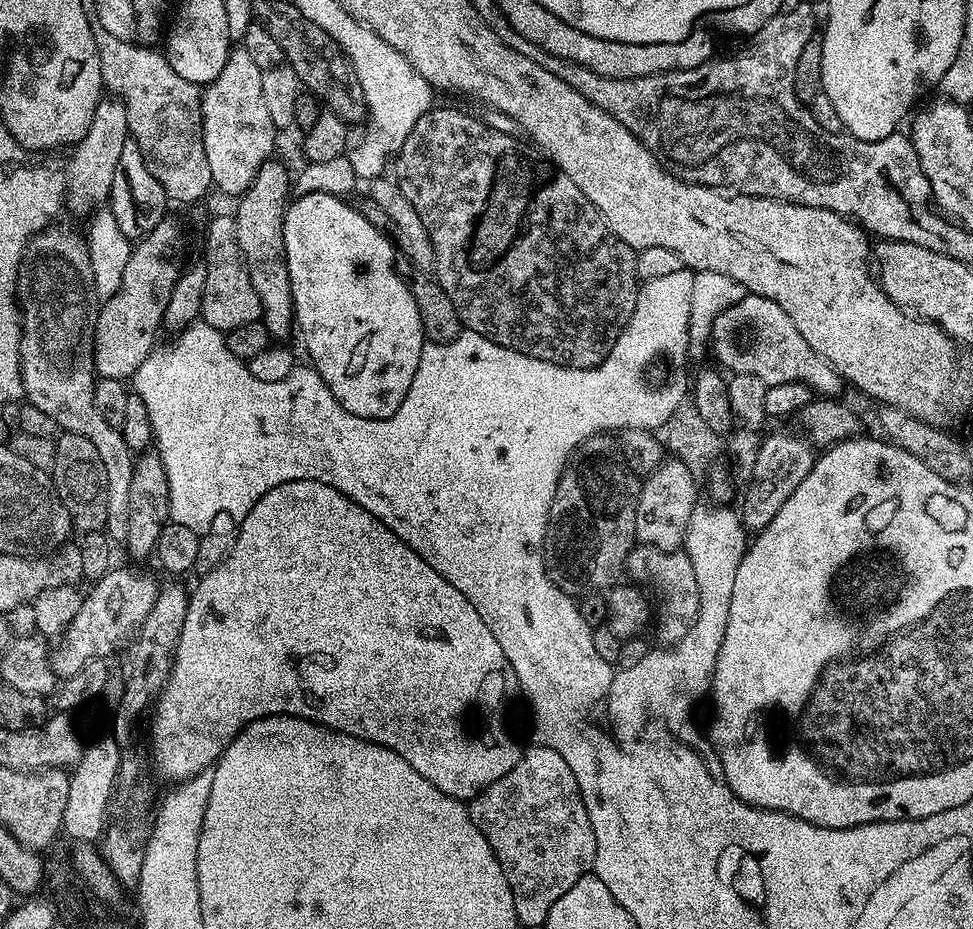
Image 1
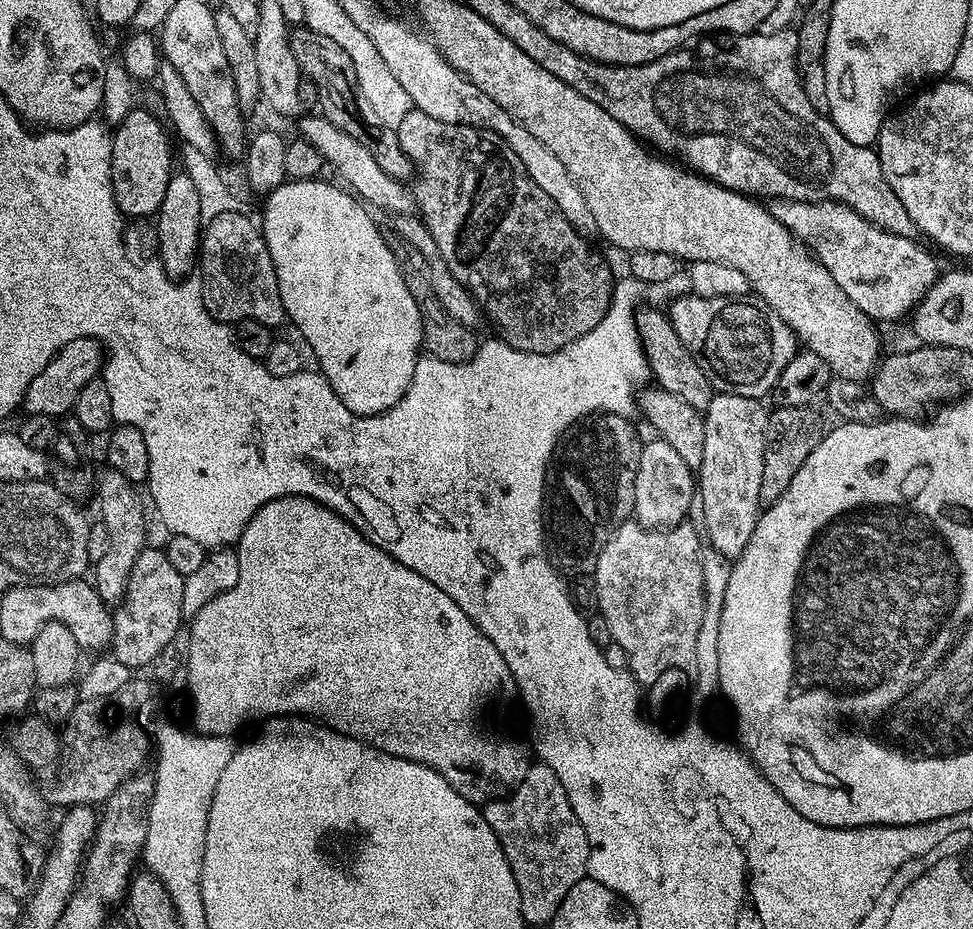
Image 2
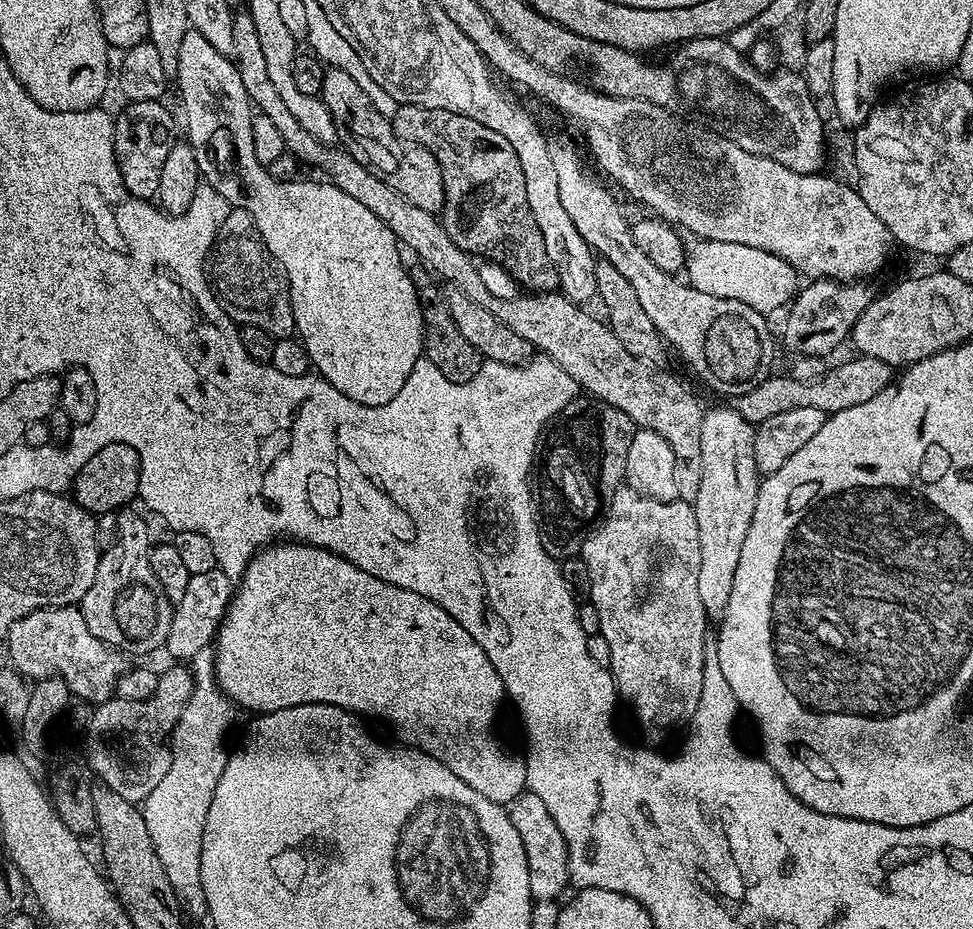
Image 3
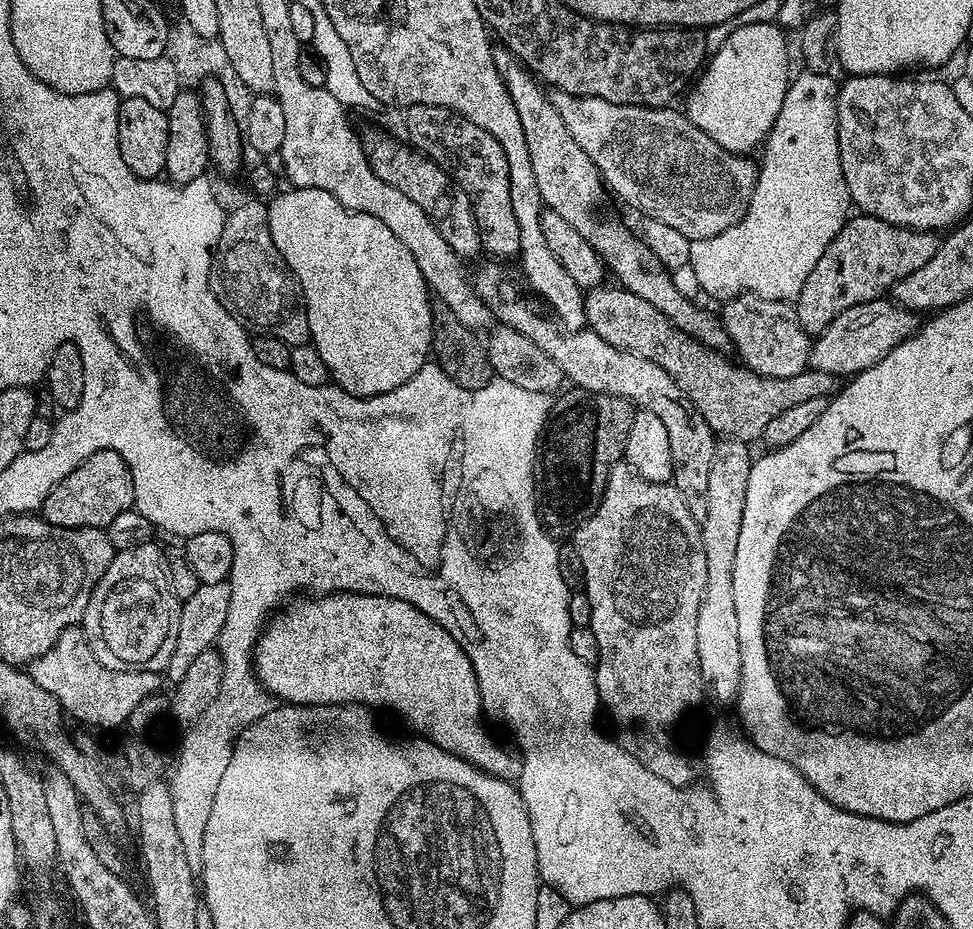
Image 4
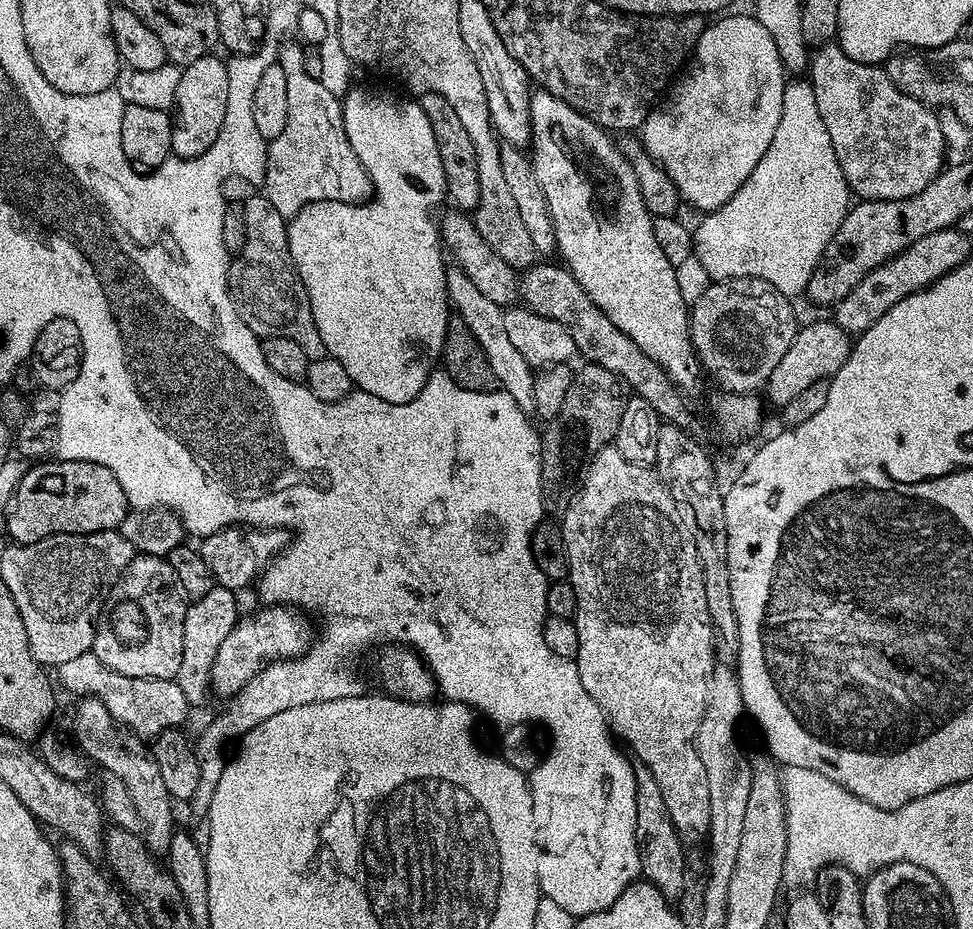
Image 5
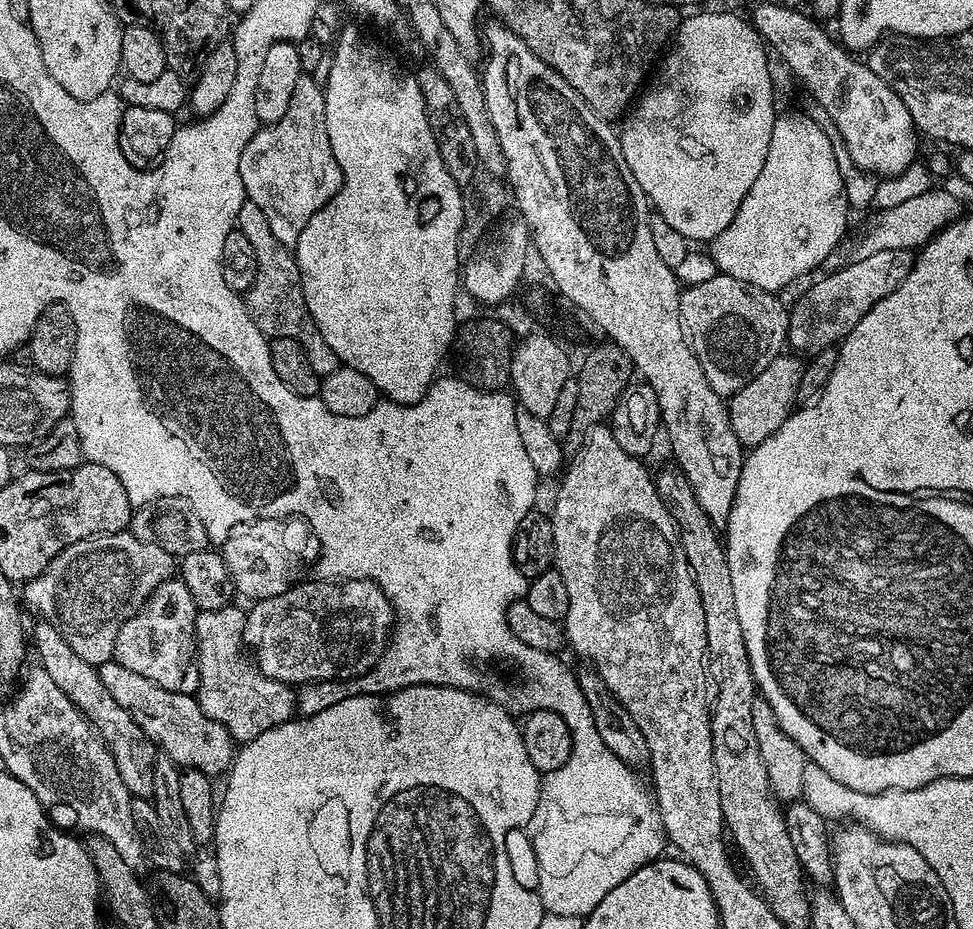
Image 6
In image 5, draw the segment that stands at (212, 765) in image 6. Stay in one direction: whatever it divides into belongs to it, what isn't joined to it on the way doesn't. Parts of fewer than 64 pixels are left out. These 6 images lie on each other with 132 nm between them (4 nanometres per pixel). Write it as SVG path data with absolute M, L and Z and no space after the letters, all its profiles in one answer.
M93 651L86 654L78 654L78 658L70 658L70 662L59 665L58 672L60 672L58 683L62 687L72 691L76 698L97 696L102 702L102 706L106 706L106 710L110 710L110 714L119 724L123 724L125 728L132 729L141 738L160 736L167 728L178 727L187 718L188 712L190 712L190 706L186 702L186 694L182 694L182 686L178 686L175 680L155 680L154 678L130 678L129 676L123 676L106 666L102 666L102 662Z

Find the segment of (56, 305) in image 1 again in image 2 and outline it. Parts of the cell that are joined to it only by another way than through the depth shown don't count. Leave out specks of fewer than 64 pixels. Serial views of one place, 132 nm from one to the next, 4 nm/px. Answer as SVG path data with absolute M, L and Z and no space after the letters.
M104 470L100 481L96 484L96 500L100 503L98 520L106 526L106 531L110 536L110 546L107 547L102 560L94 564L94 572L96 570L94 587L96 593L109 606L124 599L130 570L134 566L134 562L138 562L138 554L146 547L146 540L144 540L144 535L148 532L147 526L144 525L146 500L143 495L140 497L136 492L139 492L137 485L131 484L125 476L111 470Z

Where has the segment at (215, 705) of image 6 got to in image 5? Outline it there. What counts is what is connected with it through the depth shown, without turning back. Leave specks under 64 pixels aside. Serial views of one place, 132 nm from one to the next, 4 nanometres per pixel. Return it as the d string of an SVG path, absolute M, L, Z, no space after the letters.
M213 586L206 598L198 598L188 604L188 613L182 630L182 666L178 666L176 684L182 686L189 706L196 706L210 696L210 670L214 666L214 657L218 646L226 639L226 634L234 630L238 619L236 613L237 593L231 588Z

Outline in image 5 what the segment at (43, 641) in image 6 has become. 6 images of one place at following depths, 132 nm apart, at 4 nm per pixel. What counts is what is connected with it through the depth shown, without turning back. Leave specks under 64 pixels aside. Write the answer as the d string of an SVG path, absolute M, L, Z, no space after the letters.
M86 696L75 701L72 716L72 732L76 735L75 747L84 753L89 761L104 764L104 772L114 774L120 778L130 790L130 799L138 809L138 818L142 822L143 837L146 846L153 854L167 853L174 825L172 825L172 796L168 793L168 780L160 769L158 761L152 757L152 752L147 748L145 741L137 736L130 728L119 724L102 706L97 696Z

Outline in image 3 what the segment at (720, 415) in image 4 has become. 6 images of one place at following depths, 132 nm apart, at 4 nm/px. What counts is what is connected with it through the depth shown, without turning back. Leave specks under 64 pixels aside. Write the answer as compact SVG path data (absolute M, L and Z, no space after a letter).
M857 355L855 359L848 360L837 368L829 367L825 375L814 382L800 382L791 374L773 374L745 396L735 397L734 407L742 414L742 418L755 426L766 422L766 418L774 418L774 414L783 414L785 410L799 410L801 406L814 406L825 414L850 410L850 406L862 406L862 402L870 402L870 398L882 394L882 390L893 383L894 369L891 364L878 358Z

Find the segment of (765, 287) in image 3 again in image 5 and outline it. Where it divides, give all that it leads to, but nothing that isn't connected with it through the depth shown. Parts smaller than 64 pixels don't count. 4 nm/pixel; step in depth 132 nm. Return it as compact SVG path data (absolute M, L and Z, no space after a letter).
M804 78L789 79L784 85L784 93L782 94L782 118L778 122L778 130L774 130L774 138L770 141L770 150L766 150L766 154L762 154L762 162L758 162L758 166L754 166L754 174L750 174L750 178L746 178L746 182L740 187L738 194L734 194L734 198L730 198L730 202L726 202L718 210L699 217L700 225L695 225L692 233L693 253L698 261L702 262L702 267L706 270L712 282L742 279L744 277L764 279L772 283L782 294L789 298L796 298L799 292L801 295L807 289L810 278L814 274L814 270L818 266L830 238L834 238L838 226L842 226L850 207L848 196L850 197L850 189L846 178L842 174L842 166L838 166L838 158L834 154L830 134L826 134L826 122L822 122L822 114L818 114L818 102L814 102L814 90L811 83Z

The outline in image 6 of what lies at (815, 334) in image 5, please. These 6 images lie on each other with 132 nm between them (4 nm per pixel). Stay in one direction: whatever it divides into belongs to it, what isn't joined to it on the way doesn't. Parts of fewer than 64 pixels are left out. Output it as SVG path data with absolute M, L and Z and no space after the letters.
M792 354L778 355L756 378L740 392L734 393L727 401L730 426L738 434L738 442L751 450L762 443L797 407L798 382L800 381L801 361Z

